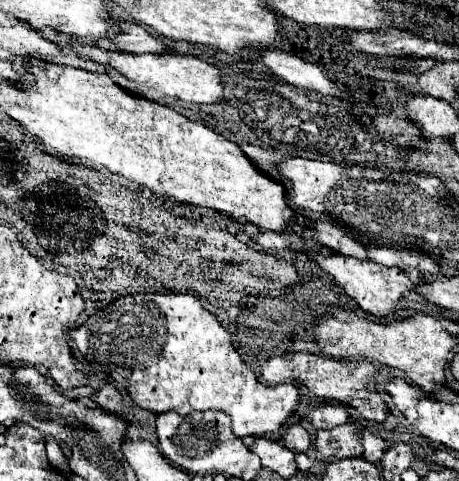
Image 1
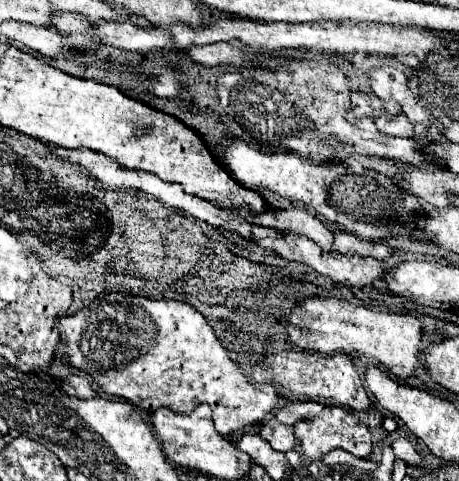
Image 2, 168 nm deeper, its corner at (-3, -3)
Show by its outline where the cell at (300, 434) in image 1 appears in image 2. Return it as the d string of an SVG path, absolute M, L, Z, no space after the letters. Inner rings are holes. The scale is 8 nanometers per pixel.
M270 418L270 420L266 420L266 422L262 424L260 436L266 438L274 450L288 452L288 450L294 450L294 448L296 448L294 428L292 428L292 426L284 426L284 424L280 424L278 420L274 420L274 418Z

